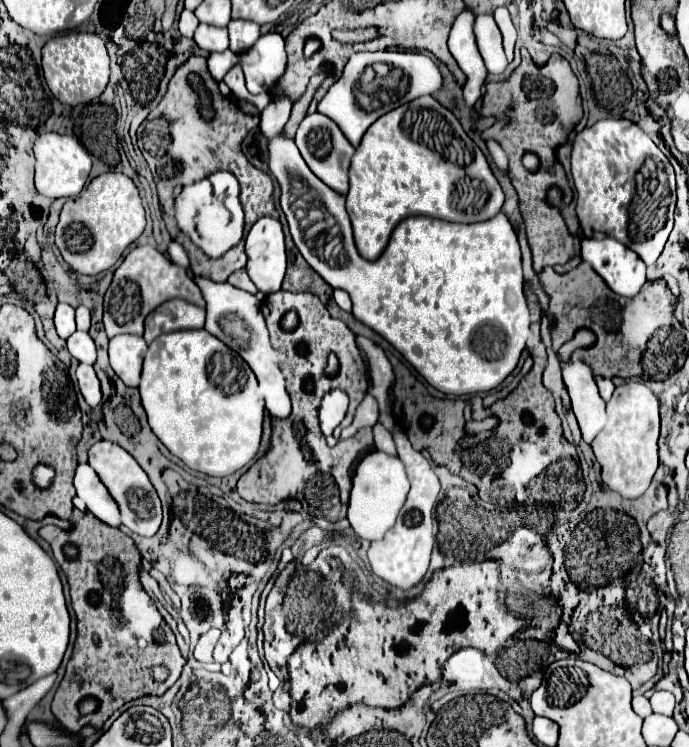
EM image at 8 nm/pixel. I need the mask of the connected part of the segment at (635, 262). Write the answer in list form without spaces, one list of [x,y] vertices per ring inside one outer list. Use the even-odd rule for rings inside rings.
[[[581,239],[581,259],[587,261],[597,275],[603,277],[607,287],[621,297],[637,295],[647,281],[641,257],[617,239]]]

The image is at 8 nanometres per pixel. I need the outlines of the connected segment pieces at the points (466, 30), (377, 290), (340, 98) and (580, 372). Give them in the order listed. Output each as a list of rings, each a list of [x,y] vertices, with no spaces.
[[[465,9],[453,23],[451,29],[451,55],[459,63],[461,71],[467,75],[467,83],[463,85],[463,101],[467,107],[475,107],[481,99],[481,85],[485,83],[487,69],[475,47],[473,35],[473,19],[475,15]]]
[[[271,95],[271,103],[263,109],[261,131],[269,137],[269,169],[277,177],[281,185],[281,199],[291,197],[291,179],[299,177],[309,187],[319,191],[325,209],[335,215],[335,221],[341,231],[343,251],[347,261],[337,263],[335,267],[327,267],[327,283],[333,289],[343,289],[351,297],[351,313],[357,321],[379,333],[387,339],[413,367],[415,371],[437,391],[447,395],[473,395],[487,393],[503,383],[503,379],[517,367],[519,351],[525,349],[525,341],[529,335],[529,307],[523,295],[523,273],[521,273],[521,249],[517,235],[509,223],[509,219],[499,213],[489,221],[459,225],[431,217],[407,217],[403,219],[391,233],[389,245],[381,253],[379,259],[367,261],[363,259],[353,243],[353,233],[349,225],[349,215],[345,211],[345,197],[319,181],[309,167],[305,165],[299,149],[293,139],[285,139],[281,135],[289,115],[291,101],[287,97]]]
[[[355,53],[351,55],[345,71],[327,91],[317,106],[317,111],[327,115],[343,131],[351,143],[359,145],[361,137],[381,115],[397,109],[423,95],[433,95],[443,87],[443,75],[435,61],[421,53]]]
[[[583,361],[575,363],[573,393],[569,393],[569,397],[571,397],[571,409],[579,421],[583,439],[585,443],[591,443],[597,431],[605,425],[605,401],[597,391],[591,367]]]

